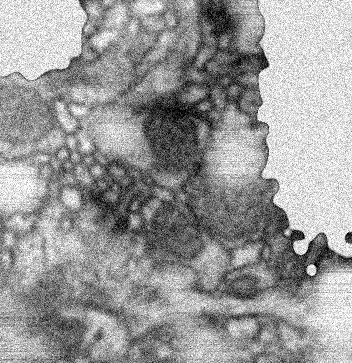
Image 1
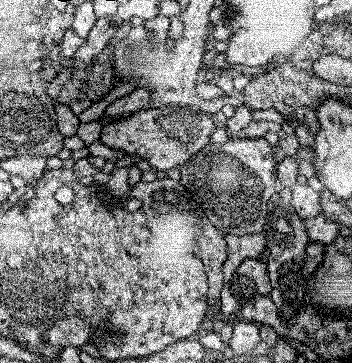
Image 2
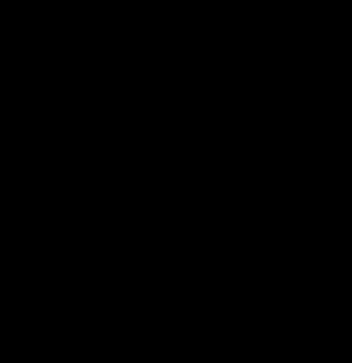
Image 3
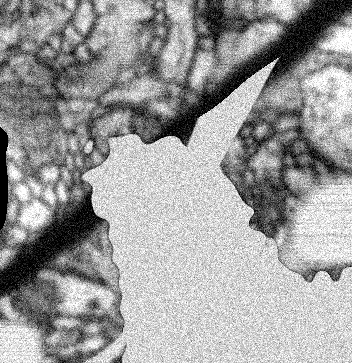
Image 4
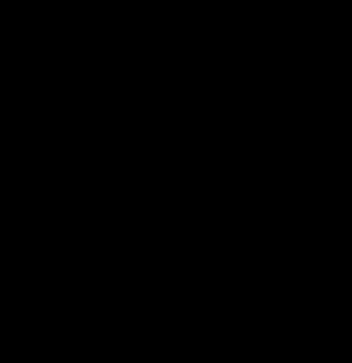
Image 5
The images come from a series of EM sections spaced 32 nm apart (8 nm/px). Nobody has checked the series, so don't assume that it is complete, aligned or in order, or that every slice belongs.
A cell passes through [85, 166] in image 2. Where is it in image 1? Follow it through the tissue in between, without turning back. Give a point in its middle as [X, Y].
[81, 171]

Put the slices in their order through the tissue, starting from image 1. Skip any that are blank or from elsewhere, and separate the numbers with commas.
1, 4, 2

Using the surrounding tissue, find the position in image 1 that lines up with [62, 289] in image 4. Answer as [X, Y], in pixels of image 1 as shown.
[82, 325]

